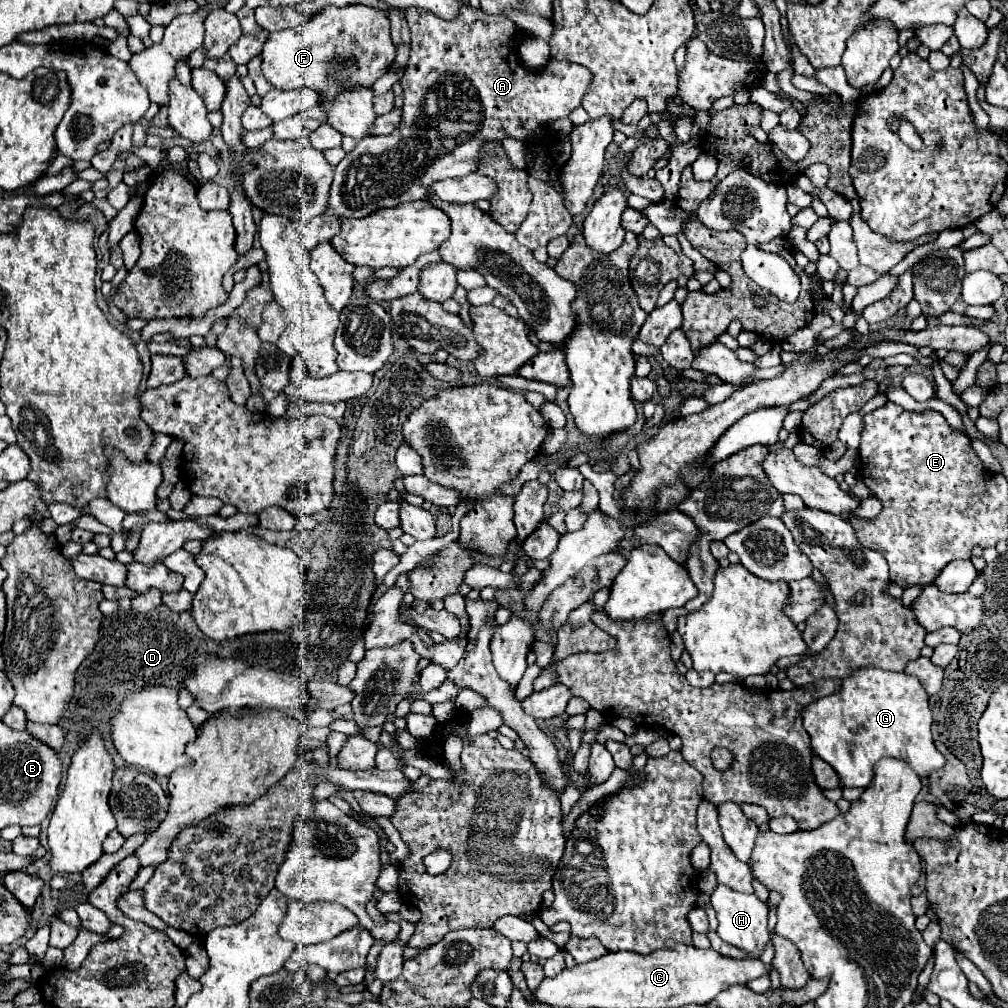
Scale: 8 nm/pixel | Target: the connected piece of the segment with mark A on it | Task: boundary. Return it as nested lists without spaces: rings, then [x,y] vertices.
[[[468,3],[454,21],[442,21],[418,7],[404,9],[404,13],[410,25],[412,43],[410,59],[400,79],[404,89],[404,115],[400,129],[396,129],[386,139],[366,137],[338,163],[330,189],[328,215],[336,215],[340,219],[366,217],[378,207],[394,207],[398,203],[424,199],[426,189],[432,183],[478,171],[480,145],[486,141],[514,137],[520,141],[546,145],[542,137],[548,137],[548,125],[554,119],[568,117],[576,107],[580,107],[586,89],[590,89],[590,69],[572,61],[552,59],[540,71],[524,69],[516,50],[516,37],[522,31],[504,15],[486,15],[482,9],[474,9]]]

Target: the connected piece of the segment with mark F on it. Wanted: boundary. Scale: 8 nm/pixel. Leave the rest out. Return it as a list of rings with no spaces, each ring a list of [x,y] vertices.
[[[350,5],[344,9],[324,7],[310,21],[294,29],[276,31],[268,37],[262,51],[262,73],[276,89],[308,87],[318,91],[322,97],[326,97],[326,101],[330,101],[330,95],[336,97],[342,89],[352,89],[354,85],[372,87],[374,81],[382,77],[382,73],[386,73],[386,69],[392,65],[394,55],[396,55],[396,47],[392,45],[390,21],[384,11],[366,5]]]

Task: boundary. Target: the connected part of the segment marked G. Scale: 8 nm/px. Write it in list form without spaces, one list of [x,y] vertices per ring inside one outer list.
[[[866,667],[852,677],[842,681],[842,691],[838,695],[822,697],[814,703],[810,703],[804,713],[804,729],[808,731],[812,739],[812,751],[824,759],[840,777],[842,787],[862,787],[866,789],[872,783],[874,777],[874,765],[884,759],[900,759],[906,761],[920,779],[928,779],[930,773],[936,769],[942,769],[946,765],[946,759],[938,749],[934,747],[932,739],[932,713],[928,707],[928,695],[922,689],[920,681],[906,673],[894,673],[894,671],[882,671],[876,667]]]

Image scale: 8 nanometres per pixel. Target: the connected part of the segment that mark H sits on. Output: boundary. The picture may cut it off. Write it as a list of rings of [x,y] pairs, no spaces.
[[[718,883],[716,889],[712,891],[712,907],[718,917],[718,935],[726,941],[732,943],[744,951],[748,951],[752,957],[758,957],[764,945],[770,941],[766,923],[768,923],[768,907],[764,901],[760,901],[756,895],[742,895],[736,893],[734,889]]]

